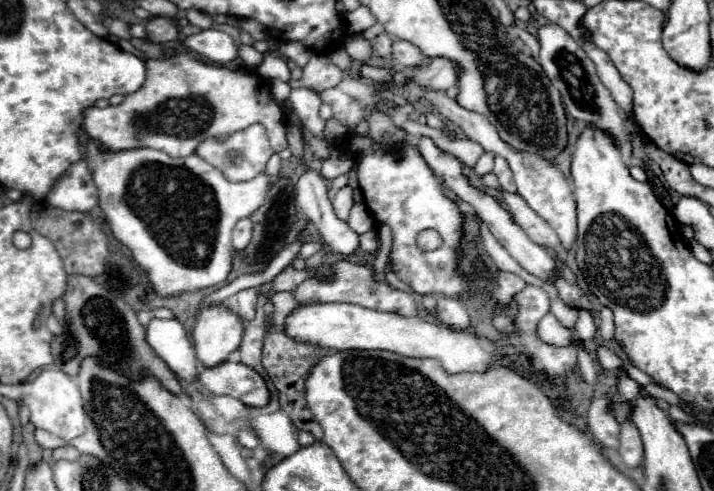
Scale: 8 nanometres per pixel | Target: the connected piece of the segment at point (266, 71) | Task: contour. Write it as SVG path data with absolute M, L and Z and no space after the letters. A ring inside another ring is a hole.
M265 54L265 60L263 60L263 64L257 68L257 72L259 72L259 76L263 76L263 78L281 78L281 80L285 80L285 82L291 80L291 74L289 74L289 68L287 68L285 60L275 58L275 56L271 56L271 54Z

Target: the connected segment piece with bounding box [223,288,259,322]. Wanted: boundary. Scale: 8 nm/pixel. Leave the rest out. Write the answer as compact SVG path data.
M247 288L247 290L241 290L239 294L227 298L223 304L225 304L229 310L237 312L237 316L241 316L243 322L249 322L249 320L253 320L253 316L255 316L257 296L259 296L259 294L257 294L255 288Z

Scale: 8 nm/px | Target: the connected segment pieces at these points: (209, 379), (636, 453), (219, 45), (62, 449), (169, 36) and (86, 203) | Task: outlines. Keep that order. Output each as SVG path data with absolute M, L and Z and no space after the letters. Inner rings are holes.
M223 362L215 368L201 368L199 384L209 394L227 394L247 406L267 406L269 390L265 380L247 364Z
M627 420L625 424L621 424L619 440L621 440L619 454L625 462L625 466L629 466L629 468L641 466L643 464L643 442L641 442L641 436L633 422Z
M209 28L195 36L189 36L183 40L183 44L187 48L195 50L197 54L201 54L203 58L217 62L217 64L225 64L225 62L231 62L237 58L235 40L227 32L221 32L215 28Z
M59 446L55 450L51 450L51 458L53 460L77 460L81 454L77 448L73 446Z
M153 16L151 20L147 20L145 30L147 30L145 40L155 42L155 44L171 42L171 40L177 40L177 36L179 36L177 24L173 22L173 18L167 18L167 16Z
M85 160L71 164L67 172L57 180L49 196L45 198L51 206L61 210L89 212L97 206L97 188L91 180L91 172Z

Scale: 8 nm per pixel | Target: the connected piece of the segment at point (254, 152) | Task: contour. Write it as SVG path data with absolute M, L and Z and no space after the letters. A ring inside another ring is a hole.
M251 124L245 130L233 132L225 140L203 140L197 146L195 154L201 156L205 162L213 164L227 180L245 182L245 180L251 180L253 176L259 176L261 172L265 172L265 164L269 162L269 156L273 156L273 148L269 144L265 126L263 124Z

